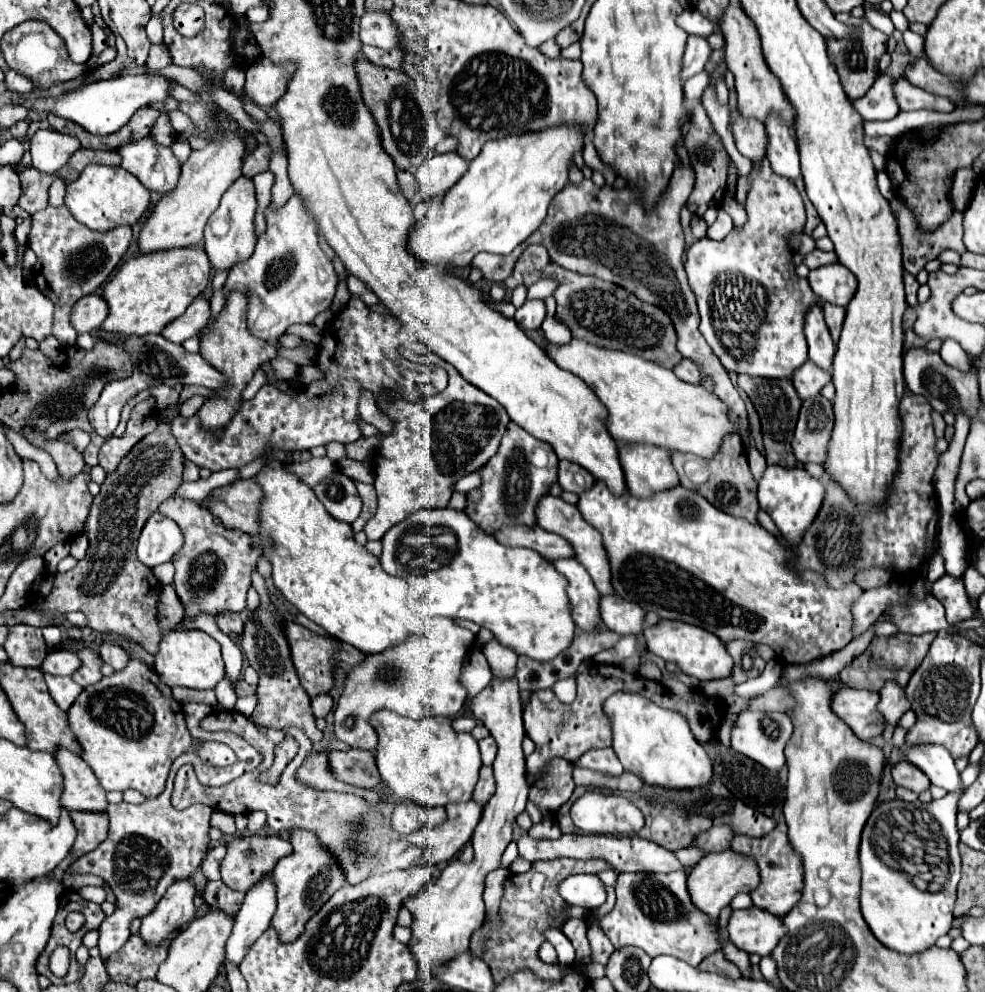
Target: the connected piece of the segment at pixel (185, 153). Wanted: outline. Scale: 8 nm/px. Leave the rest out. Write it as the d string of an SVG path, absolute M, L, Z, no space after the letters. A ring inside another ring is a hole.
M175 139L175 141L173 141L173 145L171 145L171 149L173 149L173 153L175 153L175 157L179 159L179 165L183 165L183 163L185 163L185 159L189 157L189 151L191 151L191 147L189 147L187 143L181 143L179 139Z

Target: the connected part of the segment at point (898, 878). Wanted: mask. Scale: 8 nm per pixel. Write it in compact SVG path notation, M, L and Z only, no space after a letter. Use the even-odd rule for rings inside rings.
M953 793L953 795L945 795L939 801L929 801L925 803L925 811L941 825L941 833L947 839L949 845L949 881L945 883L945 887L937 893L929 893L929 891L919 891L917 887L913 887L911 879L907 873L899 873L899 871L889 871L889 867L885 867L885 863L875 855L869 837L865 835L861 841L861 913L863 919L867 921L871 933L889 949L903 953L903 955L915 955L921 953L929 947L935 945L935 941L941 935L947 935L947 931L951 929L953 923L953 905L955 905L955 891L957 891L957 883L959 883L959 869L961 869L961 857L959 857L959 833L957 833L957 825L955 825L955 817L957 817L957 799L961 797L961 793Z

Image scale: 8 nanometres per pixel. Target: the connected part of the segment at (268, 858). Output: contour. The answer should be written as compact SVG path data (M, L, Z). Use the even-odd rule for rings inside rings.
M251 835L251 837L235 837L231 843L227 843L227 855L221 861L221 877L223 883L229 889L247 893L253 885L257 885L265 875L273 871L277 861L281 857L287 857L293 853L293 847L287 839L281 837L261 837L261 835Z

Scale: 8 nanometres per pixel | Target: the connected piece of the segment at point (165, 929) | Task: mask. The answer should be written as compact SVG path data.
M191 877L179 879L169 887L169 891L165 891L157 909L141 919L141 937L149 947L161 943L161 939L165 939L165 935L175 931L177 927L183 929L189 925L189 921L197 913L193 905L195 895L197 887Z

